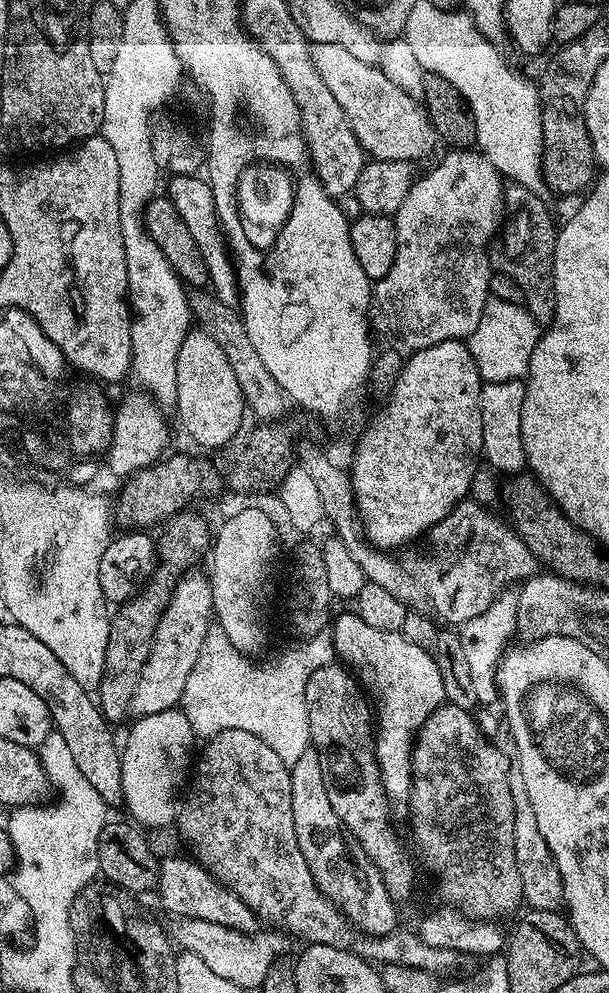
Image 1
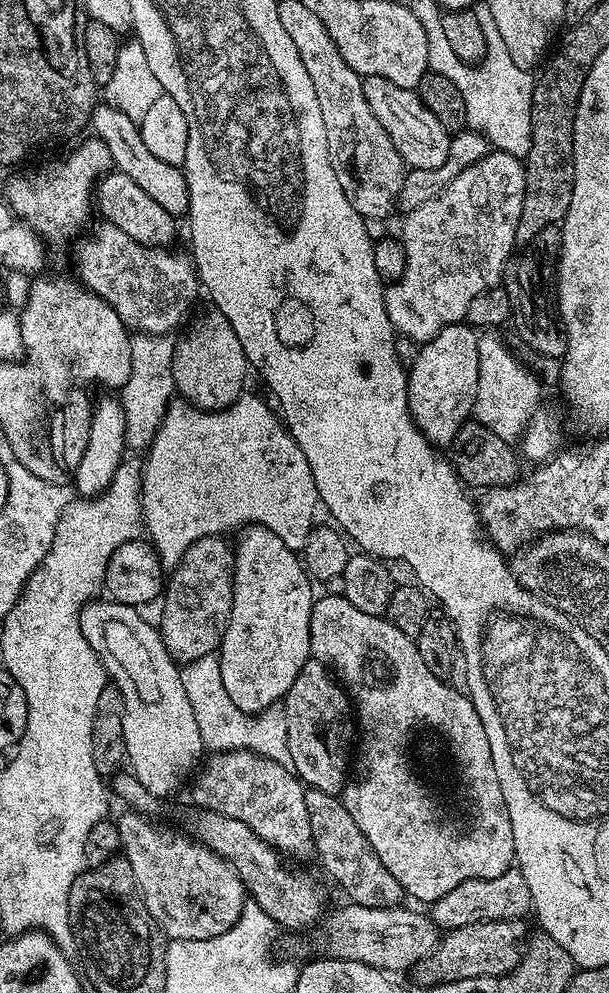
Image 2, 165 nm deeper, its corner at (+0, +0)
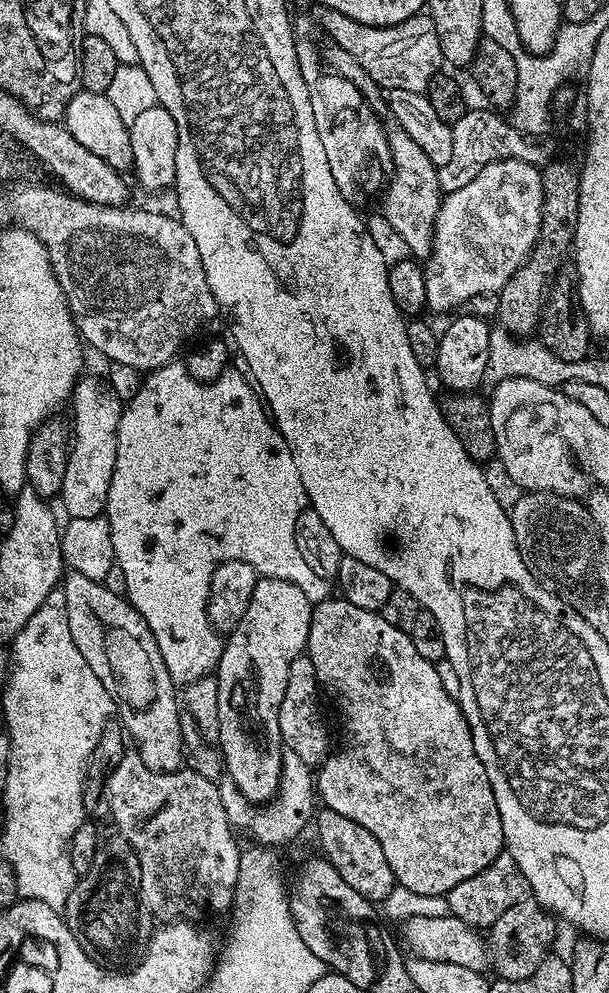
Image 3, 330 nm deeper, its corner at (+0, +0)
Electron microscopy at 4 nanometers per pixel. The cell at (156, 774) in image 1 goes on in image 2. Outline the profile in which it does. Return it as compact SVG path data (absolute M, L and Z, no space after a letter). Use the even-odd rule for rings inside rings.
M100 598L85 604L80 611L79 628L91 649L98 654L109 681L122 694L123 734L130 770L148 793L162 800L165 799L164 796L174 793L184 782L187 783L201 759L200 754L203 755L204 747L190 698L183 689L179 665L166 650L159 629L153 623L151 625L140 612L137 607Z

